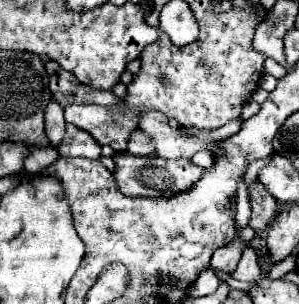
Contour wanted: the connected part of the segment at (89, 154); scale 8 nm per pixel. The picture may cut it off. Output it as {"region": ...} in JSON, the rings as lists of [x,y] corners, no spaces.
{"region":[[[66,124],[64,140],[56,148],[56,152],[60,156],[72,156],[72,158],[82,156],[82,158],[98,160],[100,158],[100,144],[88,132],[74,128],[72,124]]]}

